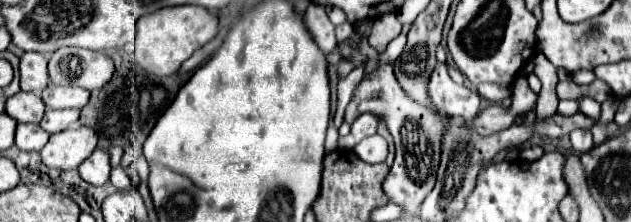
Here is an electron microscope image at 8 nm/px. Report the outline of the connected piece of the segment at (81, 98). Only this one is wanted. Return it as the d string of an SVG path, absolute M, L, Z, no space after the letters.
M49 84L43 90L43 102L47 108L83 108L89 102L89 92L75 86Z

